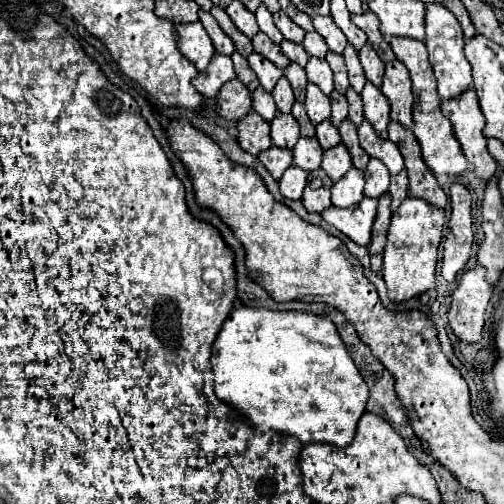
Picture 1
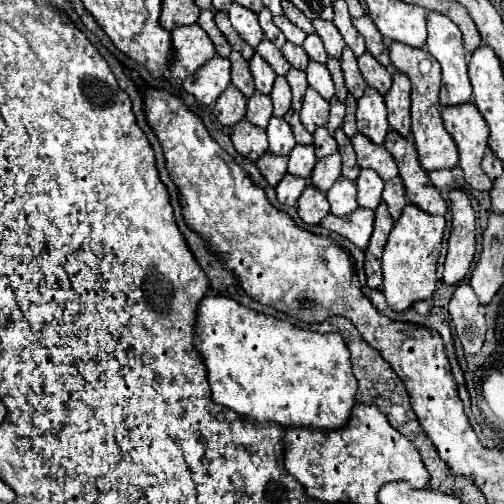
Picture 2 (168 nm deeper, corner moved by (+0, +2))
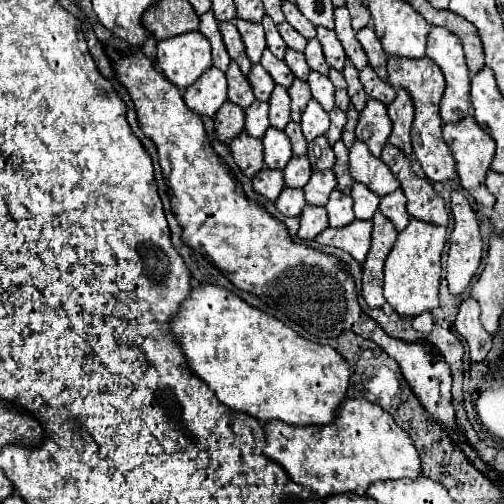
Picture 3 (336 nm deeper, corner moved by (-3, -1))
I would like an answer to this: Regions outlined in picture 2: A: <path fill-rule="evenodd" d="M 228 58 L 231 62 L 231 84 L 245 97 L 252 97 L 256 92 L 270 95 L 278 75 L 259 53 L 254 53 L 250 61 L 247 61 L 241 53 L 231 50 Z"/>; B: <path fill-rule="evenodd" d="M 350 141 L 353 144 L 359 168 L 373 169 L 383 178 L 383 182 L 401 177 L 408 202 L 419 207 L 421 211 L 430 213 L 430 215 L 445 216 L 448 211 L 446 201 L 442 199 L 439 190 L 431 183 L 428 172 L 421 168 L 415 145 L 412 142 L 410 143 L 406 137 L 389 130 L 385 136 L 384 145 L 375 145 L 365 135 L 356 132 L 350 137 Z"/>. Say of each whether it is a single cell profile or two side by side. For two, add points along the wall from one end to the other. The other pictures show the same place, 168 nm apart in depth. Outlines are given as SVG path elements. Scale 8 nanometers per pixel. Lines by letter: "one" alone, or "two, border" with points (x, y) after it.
A: two, border (248, 61), (248, 69), (256, 91)
B: two, border (384, 145), (383, 147), (394, 160), (398, 176)

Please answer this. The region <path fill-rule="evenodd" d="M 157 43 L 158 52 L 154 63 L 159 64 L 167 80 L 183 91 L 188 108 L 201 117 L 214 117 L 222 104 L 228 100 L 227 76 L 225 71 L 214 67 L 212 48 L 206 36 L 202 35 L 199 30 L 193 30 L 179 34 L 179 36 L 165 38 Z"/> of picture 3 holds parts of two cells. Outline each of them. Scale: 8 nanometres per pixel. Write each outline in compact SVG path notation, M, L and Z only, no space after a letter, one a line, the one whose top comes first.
M199 30L157 43L154 63L159 64L165 78L181 91L186 91L205 70L213 66L210 42Z
M214 65L205 70L192 86L183 91L185 104L201 117L214 117L222 104L228 100L225 71Z

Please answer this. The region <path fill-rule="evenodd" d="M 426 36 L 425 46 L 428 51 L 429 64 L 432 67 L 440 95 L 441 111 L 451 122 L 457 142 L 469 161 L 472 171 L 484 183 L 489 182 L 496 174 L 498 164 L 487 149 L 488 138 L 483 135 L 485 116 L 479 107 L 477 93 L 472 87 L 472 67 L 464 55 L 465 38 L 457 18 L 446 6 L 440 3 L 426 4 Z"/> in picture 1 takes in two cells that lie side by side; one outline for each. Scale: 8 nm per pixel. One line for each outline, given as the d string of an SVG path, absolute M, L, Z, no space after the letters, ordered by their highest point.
M440 3L426 4L425 25L424 43L436 79L438 95L441 100L456 98L472 86L472 67L464 55L465 38L462 27L455 15Z
M470 86L456 98L442 100L440 109L451 122L455 138L474 174L484 183L489 182L498 164L487 149L488 138L482 132L486 120L474 88Z

